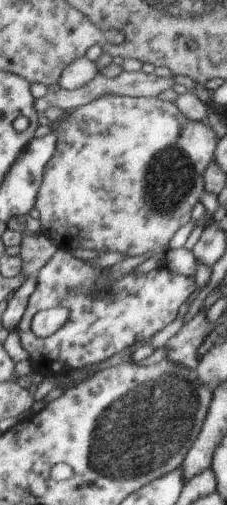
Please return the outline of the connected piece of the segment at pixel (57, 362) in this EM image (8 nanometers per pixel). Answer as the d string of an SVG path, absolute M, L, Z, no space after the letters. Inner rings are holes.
M58 249L55 256L51 257L48 263L41 269L35 290L32 292L27 310L17 330L21 345L28 352L35 371L42 375L46 373L47 375L62 377L67 375L69 370L101 364L103 360L123 352L125 348L129 348L129 346L133 346L133 344L137 344L141 340L151 338L155 332L163 330L173 320L178 320L187 298L197 290L195 275L187 276L173 271L167 272L163 266L143 275L137 275L134 271L131 271L124 277L114 280L108 289L104 289L101 284L104 270L97 268L89 260L84 261L75 258L70 250L65 249ZM62 306L70 308L67 324L50 337L38 337L32 331L34 316L41 311Z

